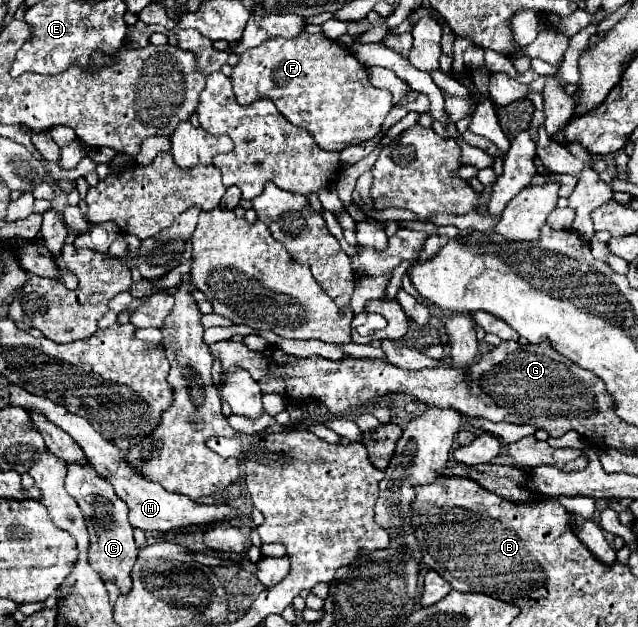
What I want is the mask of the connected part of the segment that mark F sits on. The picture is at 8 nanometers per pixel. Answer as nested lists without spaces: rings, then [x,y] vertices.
[[[300,33],[290,41],[268,39],[240,55],[230,79],[240,105],[250,105],[262,97],[274,101],[292,125],[306,129],[326,151],[342,151],[374,139],[392,109],[392,93],[372,87],[366,67],[356,55],[324,33]]]

